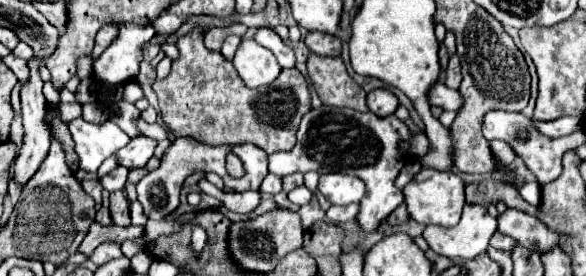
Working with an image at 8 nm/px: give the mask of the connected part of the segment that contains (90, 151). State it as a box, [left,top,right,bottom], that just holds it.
[68,116,130,172]

